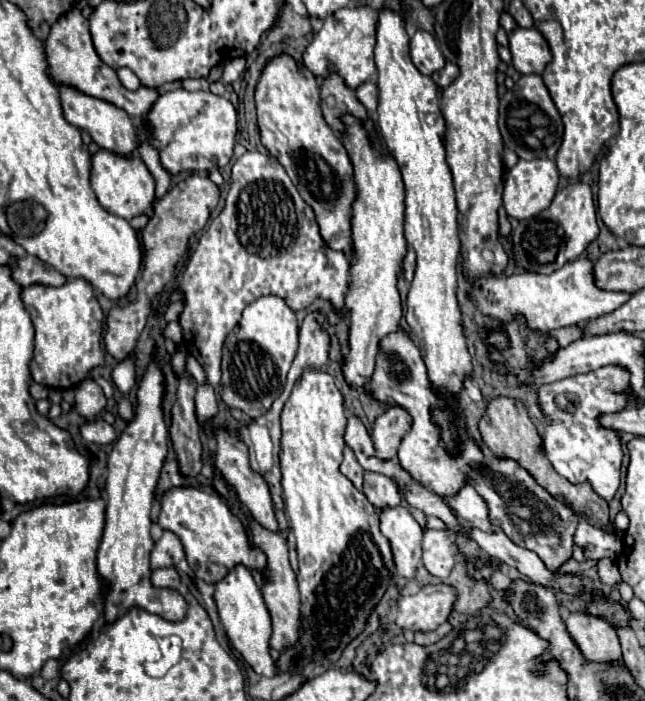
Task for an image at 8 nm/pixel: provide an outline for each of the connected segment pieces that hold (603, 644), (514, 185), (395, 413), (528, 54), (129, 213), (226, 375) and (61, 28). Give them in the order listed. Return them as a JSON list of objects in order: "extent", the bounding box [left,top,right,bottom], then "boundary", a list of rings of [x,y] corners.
[{"extent":[566,610,622,662],"boundary":[[[572,610],[566,612],[566,626],[588,662],[622,660],[618,636],[606,620],[586,610]]]},{"extent":[504,160,558,220],"boundary":[[[518,160],[516,166],[512,166],[508,170],[508,176],[506,176],[506,182],[504,182],[504,208],[508,212],[508,216],[516,218],[516,220],[524,220],[524,218],[532,218],[534,214],[542,212],[544,208],[550,206],[554,194],[556,194],[556,188],[558,188],[558,168],[552,160]]]},{"extent":[372,408,410,460],"boundary":[[[388,408],[372,426],[372,444],[380,460],[396,458],[400,440],[410,430],[410,416],[402,408]]]},{"extent":[508,26,552,74],"boundary":[[[516,26],[508,32],[508,48],[512,52],[512,64],[520,74],[542,74],[552,60],[548,42],[536,28]]]},{"extent":[90,150,154,220],"boundary":[[[98,150],[98,154],[92,156],[90,184],[102,208],[106,208],[110,214],[120,216],[124,220],[132,220],[134,216],[146,214],[146,210],[154,202],[154,178],[138,156],[122,158],[108,150]]]},{"extent":[222,296,298,420],"boundary":[[[260,296],[250,302],[222,348],[222,400],[230,408],[240,408],[250,420],[262,416],[280,396],[296,348],[298,324],[288,304],[278,296]]]},{"extent":[44,8,158,118],"boundary":[[[72,8],[70,12],[66,12],[66,16],[60,16],[50,26],[50,34],[44,40],[44,54],[46,54],[46,62],[48,62],[48,76],[56,88],[60,88],[60,86],[76,88],[78,92],[82,92],[86,96],[110,102],[110,104],[126,110],[130,118],[144,116],[150,110],[150,106],[154,104],[154,100],[158,98],[158,90],[152,90],[152,88],[142,86],[134,92],[126,90],[120,84],[116,72],[112,68],[108,68],[106,64],[102,64],[96,50],[92,48],[88,20],[80,14],[78,8]]]}]

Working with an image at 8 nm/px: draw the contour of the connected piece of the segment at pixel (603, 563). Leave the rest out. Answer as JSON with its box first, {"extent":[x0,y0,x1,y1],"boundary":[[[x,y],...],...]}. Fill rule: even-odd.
{"extent":[596,558,620,586],"boundary":[[[610,558],[600,560],[596,566],[598,566],[598,576],[600,576],[600,580],[602,580],[604,584],[608,584],[608,586],[616,586],[616,584],[620,582],[618,568],[616,568],[616,564],[614,564]]]}

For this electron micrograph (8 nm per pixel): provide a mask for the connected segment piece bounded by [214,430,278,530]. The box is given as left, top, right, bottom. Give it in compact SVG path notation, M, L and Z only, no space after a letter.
M218 430L216 432L216 448L214 448L214 460L216 460L216 468L222 472L222 476L236 488L236 494L242 502L242 506L268 530L276 530L276 516L274 516L274 506L272 506L272 498L270 498L270 490L264 482L264 478L254 472L248 464L248 448L242 440L238 440L236 436L232 436L228 430Z

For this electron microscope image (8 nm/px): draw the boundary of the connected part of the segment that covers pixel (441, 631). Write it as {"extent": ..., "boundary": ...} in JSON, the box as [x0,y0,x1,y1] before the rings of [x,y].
{"extent":[414,622,452,646],"boundary":[[[446,622],[446,624],[442,624],[440,628],[436,628],[434,632],[426,632],[426,634],[424,634],[424,632],[416,632],[416,634],[414,634],[414,642],[416,642],[416,644],[422,644],[422,646],[430,646],[430,644],[436,644],[436,642],[438,642],[442,636],[446,636],[450,630],[452,630],[452,626]]]}

